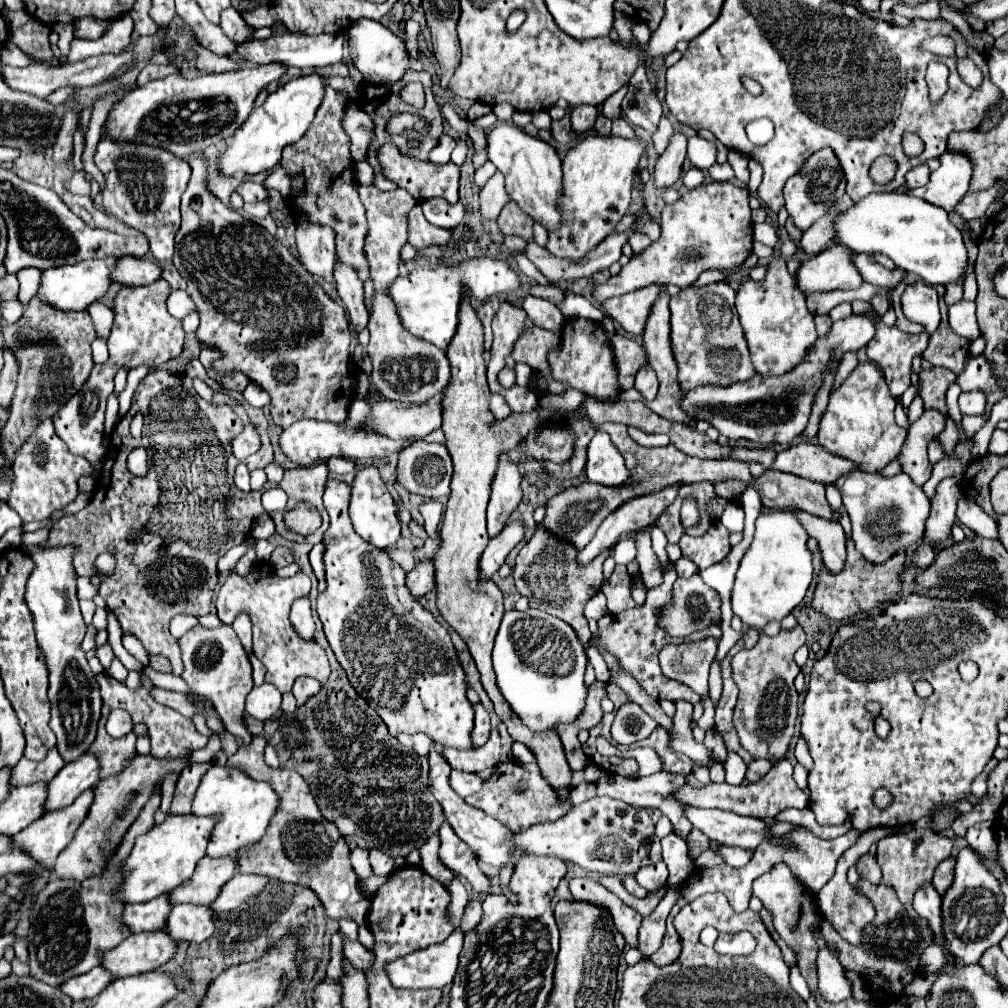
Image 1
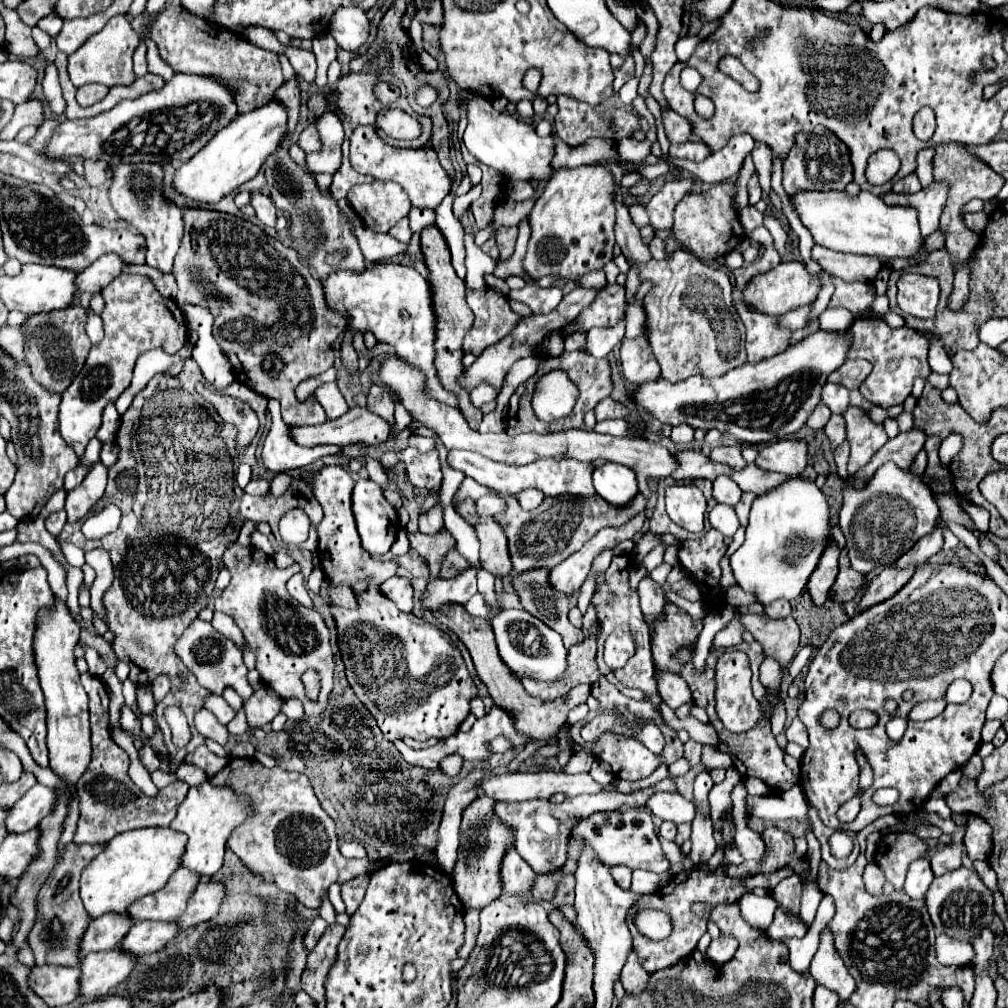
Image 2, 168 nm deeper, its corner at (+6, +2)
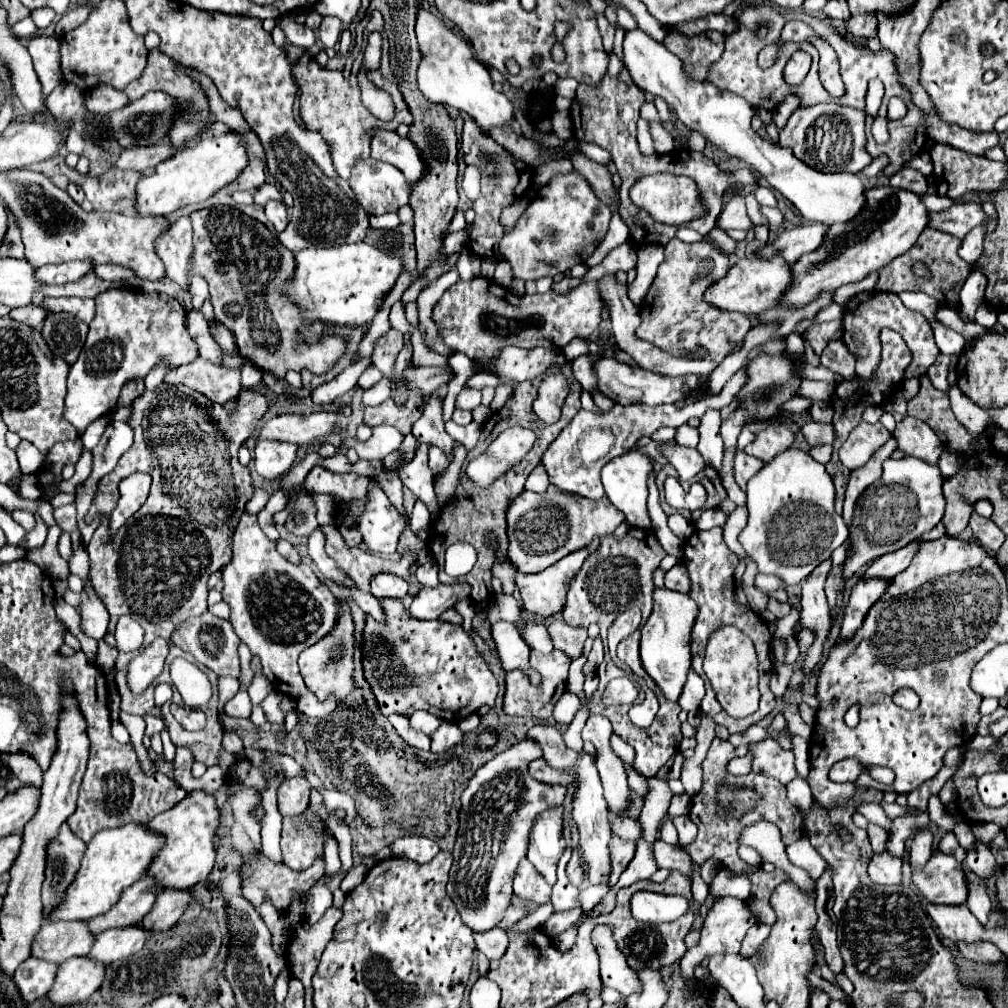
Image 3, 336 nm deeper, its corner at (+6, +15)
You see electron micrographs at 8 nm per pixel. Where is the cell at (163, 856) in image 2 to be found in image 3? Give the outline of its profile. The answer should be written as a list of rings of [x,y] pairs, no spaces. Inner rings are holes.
[[[123,825],[117,829],[105,829],[97,833],[85,849],[85,855],[81,859],[81,867],[75,875],[75,881],[67,887],[67,893],[63,897],[63,903],[59,903],[51,913],[49,921],[89,921],[91,917],[107,913],[119,897],[121,891],[135,881],[139,881],[149,861],[157,855],[157,851],[163,847],[163,837],[151,833],[145,825]]]

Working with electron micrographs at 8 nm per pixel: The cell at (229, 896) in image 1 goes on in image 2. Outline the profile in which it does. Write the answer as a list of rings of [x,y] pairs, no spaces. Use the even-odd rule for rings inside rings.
[[[217,880],[201,882],[195,894],[189,898],[185,914],[175,922],[179,924],[179,928],[193,928],[201,922],[207,922],[217,916],[221,902],[225,902],[225,898],[227,898],[225,884],[217,884]]]

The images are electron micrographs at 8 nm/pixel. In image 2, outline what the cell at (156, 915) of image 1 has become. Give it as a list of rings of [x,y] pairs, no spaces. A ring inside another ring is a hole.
[[[103,914],[95,918],[81,940],[81,956],[89,952],[101,952],[111,950],[123,942],[127,936],[127,930],[133,926],[131,918],[127,914]]]

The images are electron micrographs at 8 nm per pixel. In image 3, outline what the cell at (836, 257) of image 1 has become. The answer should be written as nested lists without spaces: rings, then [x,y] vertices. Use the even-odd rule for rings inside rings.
[[[781,257],[741,259],[727,271],[727,277],[717,281],[715,285],[711,285],[711,289],[707,289],[703,293],[703,299],[709,305],[715,305],[717,309],[739,311],[739,313],[751,317],[751,315],[759,315],[767,309],[773,309],[777,305],[779,297],[789,287],[789,283],[791,283],[791,269]]]

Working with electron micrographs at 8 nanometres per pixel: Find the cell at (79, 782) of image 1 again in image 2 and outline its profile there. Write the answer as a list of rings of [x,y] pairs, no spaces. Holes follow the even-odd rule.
[[[33,786],[9,812],[7,830],[9,832],[27,832],[35,828],[47,814],[51,814],[59,794],[49,786]]]

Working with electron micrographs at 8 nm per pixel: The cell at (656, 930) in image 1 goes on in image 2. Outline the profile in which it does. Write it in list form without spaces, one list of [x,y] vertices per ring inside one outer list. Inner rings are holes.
[[[631,948],[631,954],[627,956],[627,962],[625,962],[623,970],[621,970],[623,988],[625,988],[627,992],[637,994],[637,992],[643,990],[647,978],[649,978],[649,972],[643,970],[643,966],[639,964],[639,958],[637,958],[637,954],[635,954],[635,948]]]

